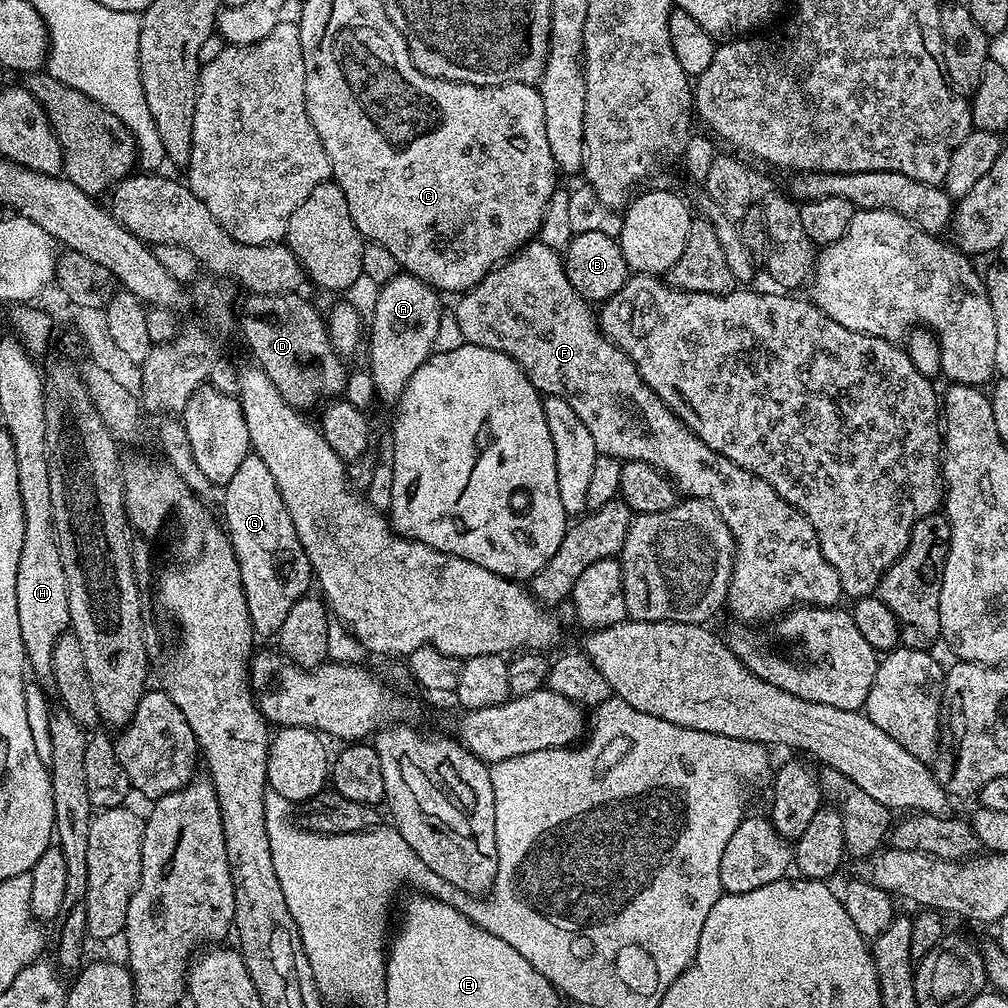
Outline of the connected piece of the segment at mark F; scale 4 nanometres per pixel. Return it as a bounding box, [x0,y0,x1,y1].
[454,238,841,626]

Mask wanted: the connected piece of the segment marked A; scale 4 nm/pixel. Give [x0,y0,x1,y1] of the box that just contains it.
[368,272,444,403]

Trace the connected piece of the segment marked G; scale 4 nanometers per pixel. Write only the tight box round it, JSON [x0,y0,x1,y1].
[222,454,314,637]

